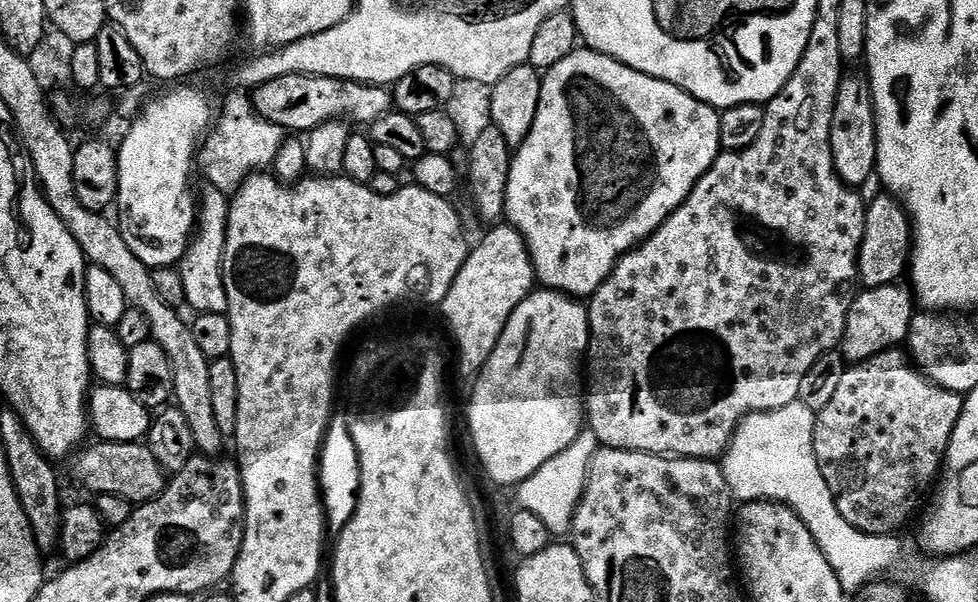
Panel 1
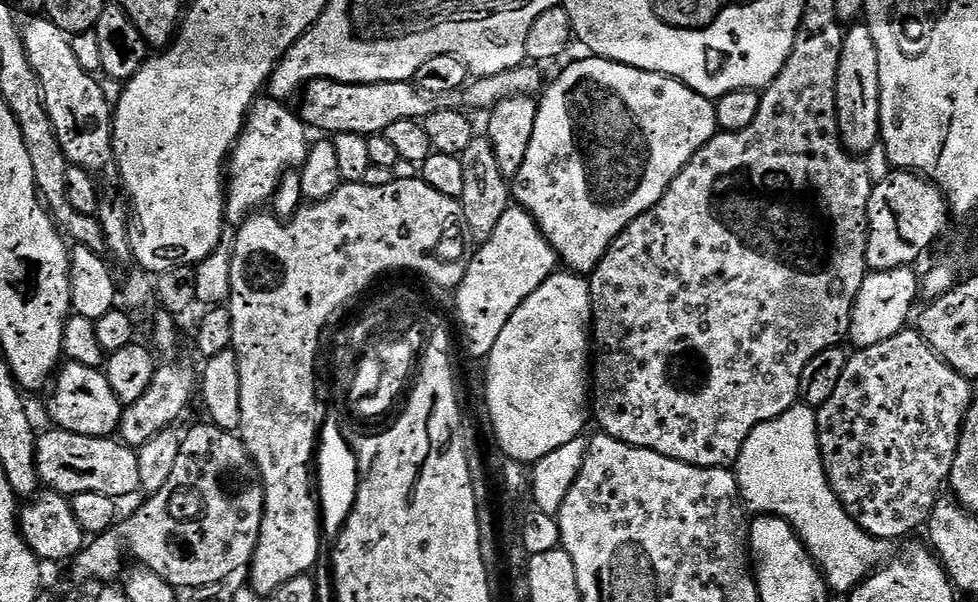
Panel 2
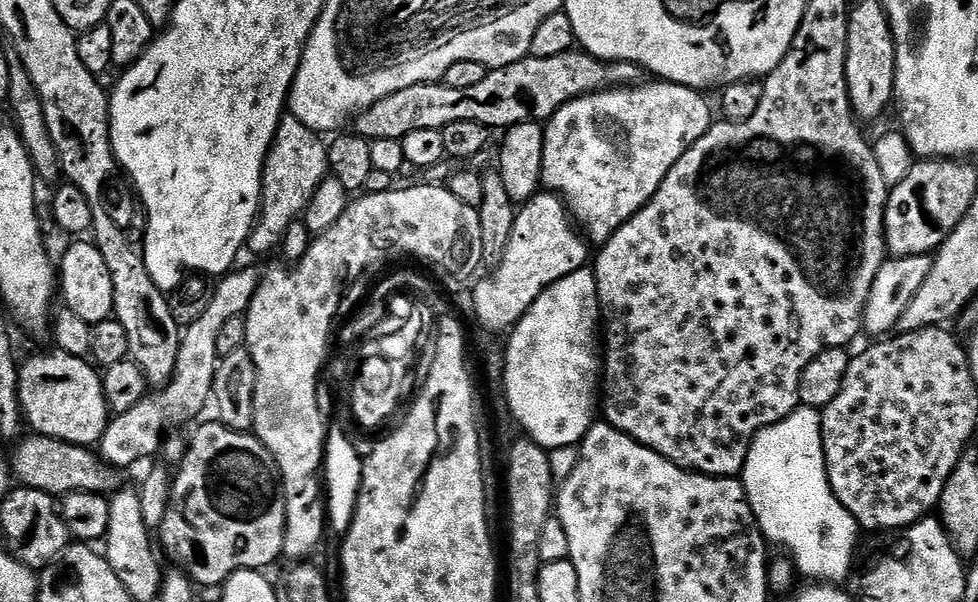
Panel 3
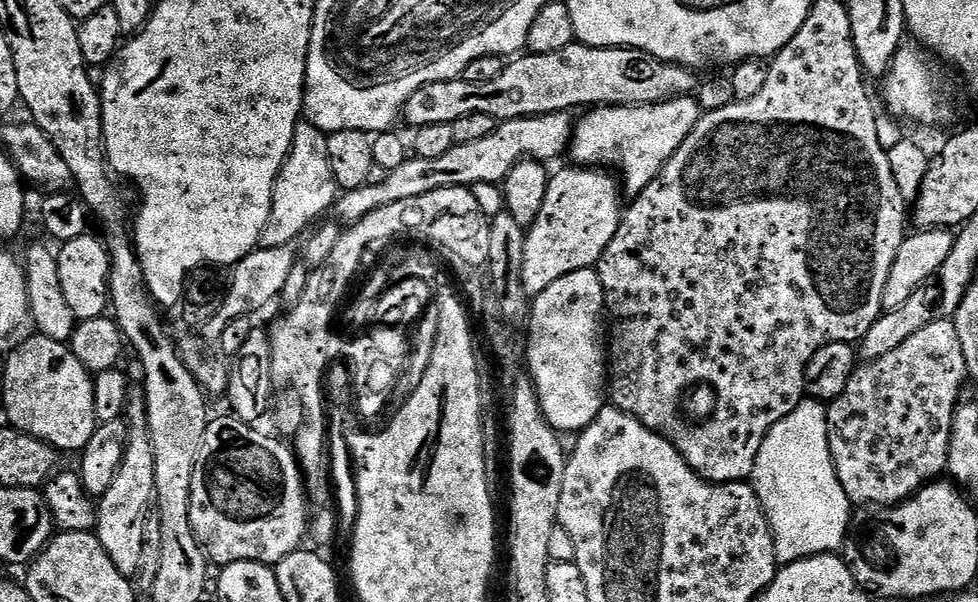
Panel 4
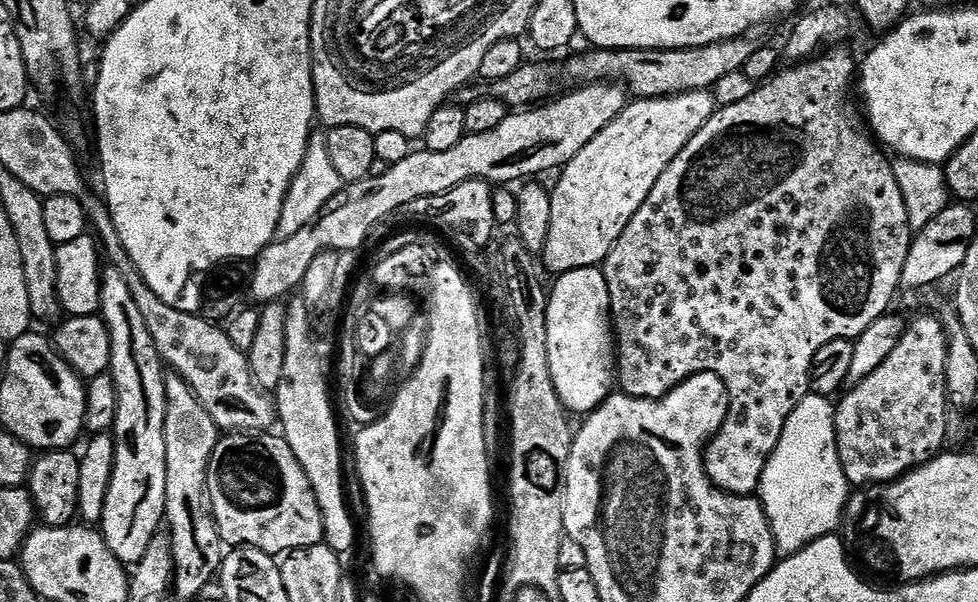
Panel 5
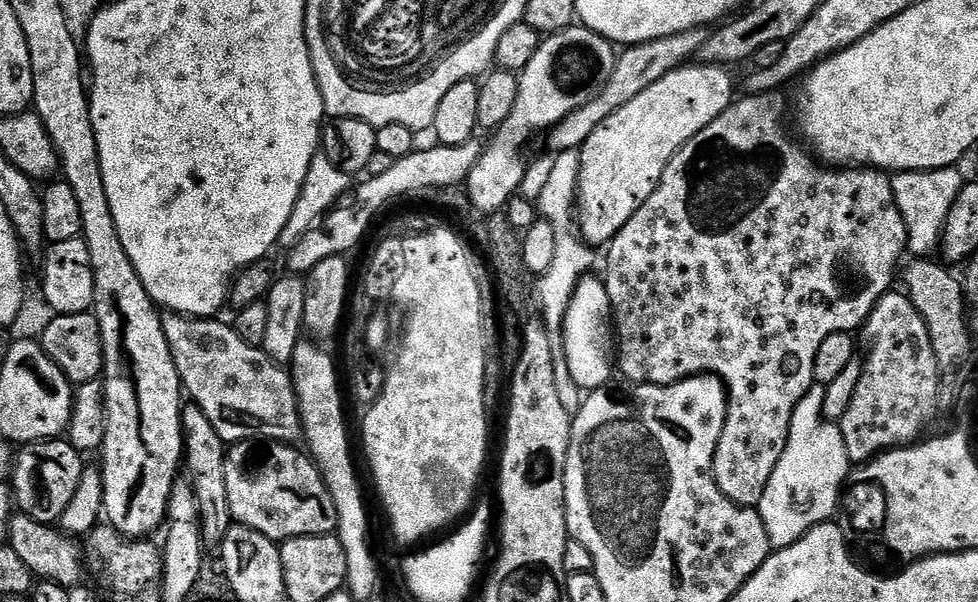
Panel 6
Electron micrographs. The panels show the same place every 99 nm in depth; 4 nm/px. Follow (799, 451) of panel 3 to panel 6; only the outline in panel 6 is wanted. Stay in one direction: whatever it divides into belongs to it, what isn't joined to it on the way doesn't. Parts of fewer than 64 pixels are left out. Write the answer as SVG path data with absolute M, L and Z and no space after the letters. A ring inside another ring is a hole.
M813 386L792 415L788 444L780 455L778 466L766 486L758 505L762 522L773 549L789 548L811 528L827 524L842 504L842 489L850 476L850 461L839 427L829 426L824 419L824 388ZM816 452L824 464L804 464Z

